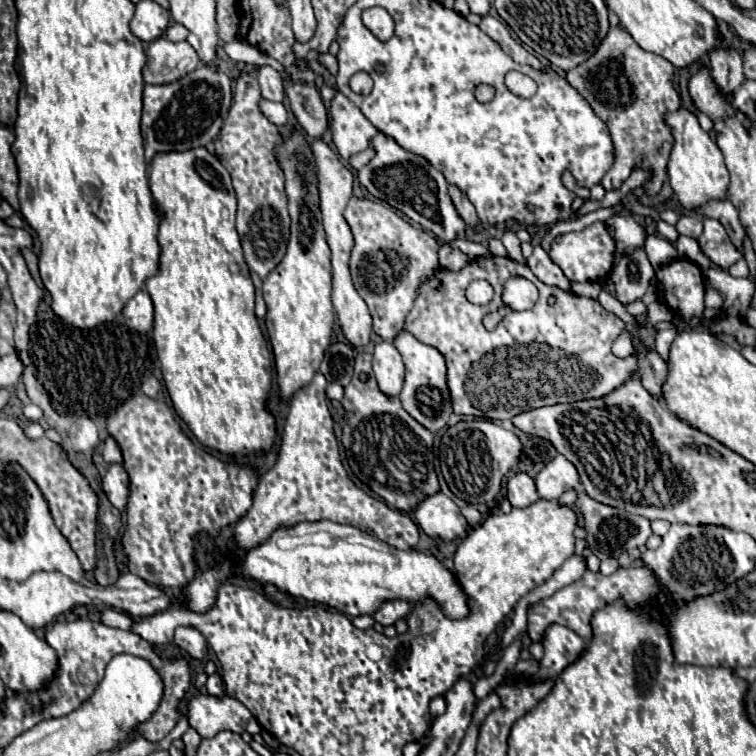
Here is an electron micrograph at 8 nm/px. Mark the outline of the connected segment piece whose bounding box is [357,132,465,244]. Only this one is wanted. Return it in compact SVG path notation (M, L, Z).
M377 132L377 136L371 140L371 148L375 150L375 156L357 174L359 184L365 186L369 194L403 212L425 230L433 232L441 244L447 244L455 238L465 238L465 222L459 218L459 212L447 194L449 184L437 168L433 168L423 156L403 150L393 138L385 136L383 132Z

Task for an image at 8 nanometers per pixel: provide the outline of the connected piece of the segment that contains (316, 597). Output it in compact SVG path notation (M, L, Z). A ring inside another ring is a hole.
M329 520L279 528L267 542L249 550L243 562L233 570L239 576L275 584L295 598L331 606L351 618L373 614L381 602L391 598L409 602L425 596L435 598L449 618L463 618L469 612L467 598L457 584L455 574L435 556L419 550L397 550L359 528L341 526Z

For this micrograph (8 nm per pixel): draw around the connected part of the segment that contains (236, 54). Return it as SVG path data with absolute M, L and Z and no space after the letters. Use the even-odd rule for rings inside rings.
M235 40L235 42L229 42L229 44L223 44L223 48L225 48L225 54L227 54L231 60L245 62L245 64L255 64L255 66L273 66L273 68L277 68L277 70L283 74L281 64L277 64L273 58L261 54L259 50L255 50L253 46L249 46L249 44L243 42L243 40Z

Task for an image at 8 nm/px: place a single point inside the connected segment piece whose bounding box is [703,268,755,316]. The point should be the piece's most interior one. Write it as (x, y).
(738, 292)

